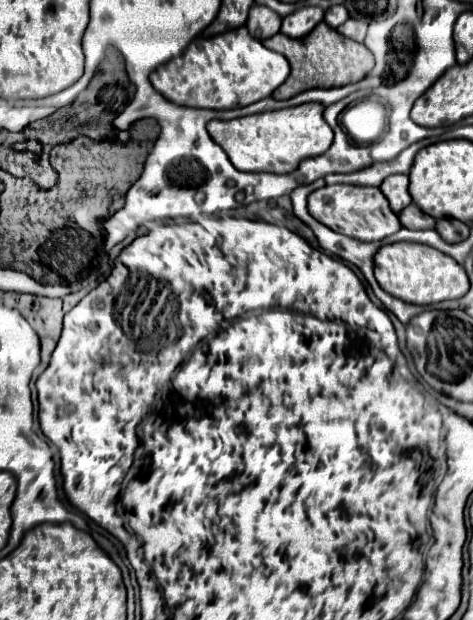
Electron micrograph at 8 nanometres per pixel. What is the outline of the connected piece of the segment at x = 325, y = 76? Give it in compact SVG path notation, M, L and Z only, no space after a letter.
M320 22L304 38L288 38L286 34L278 32L274 36L266 38L264 44L266 44L266 48L286 56L286 60L290 62L290 76L286 78L286 82L282 86L278 86L272 92L272 96L278 100L286 100L286 98L296 96L298 92L304 92L310 88L336 88L336 86L346 86L350 82L358 82L374 66L374 56L364 44L338 34L326 22Z

